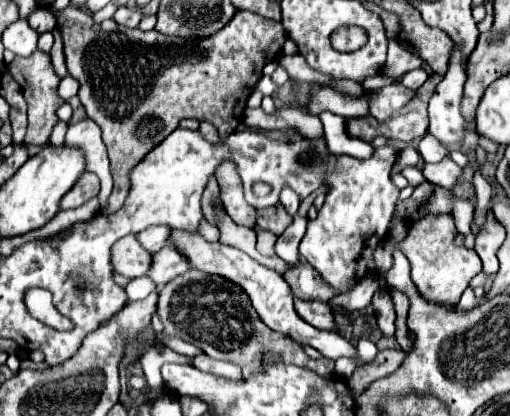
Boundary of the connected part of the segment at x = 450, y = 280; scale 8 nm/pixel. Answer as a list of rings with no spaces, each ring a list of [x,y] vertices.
[[[429,215],[413,223],[409,227],[409,233],[399,243],[393,243],[391,239],[381,241],[381,245],[375,249],[375,265],[385,267],[385,249],[401,249],[411,261],[411,279],[417,285],[421,297],[435,305],[455,307],[459,303],[461,293],[469,287],[469,281],[481,271],[481,259],[475,251],[467,247],[457,247],[453,243],[453,233],[455,221],[451,215]]]

